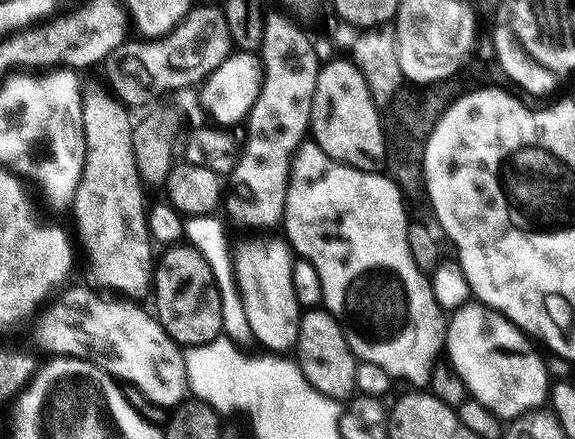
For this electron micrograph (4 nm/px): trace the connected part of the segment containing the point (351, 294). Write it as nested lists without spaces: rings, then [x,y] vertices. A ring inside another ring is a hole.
[[[305,139],[296,149],[291,159],[291,169],[288,170],[288,188],[285,194],[281,221],[281,229],[283,228],[284,232],[282,232],[282,235],[287,243],[291,245],[292,253],[300,260],[307,260],[309,266],[313,266],[313,270],[317,270],[317,278],[321,278],[322,307],[337,318],[337,322],[349,342],[353,355],[362,363],[364,360],[365,363],[372,364],[373,367],[380,368],[381,371],[388,372],[391,376],[400,376],[401,379],[408,380],[411,383],[408,385],[427,386],[431,382],[431,372],[445,348],[448,317],[445,315],[443,307],[437,302],[437,298],[433,298],[433,290],[431,289],[428,273],[422,272],[418,268],[413,254],[410,253],[409,238],[407,237],[409,218],[407,218],[407,208],[403,205],[403,202],[405,202],[404,193],[400,192],[390,175],[382,176],[381,172],[379,170],[374,172],[357,170],[353,166],[337,162],[333,158],[329,158],[329,154],[325,154],[325,150],[321,150],[321,146],[317,146],[314,140]]]

